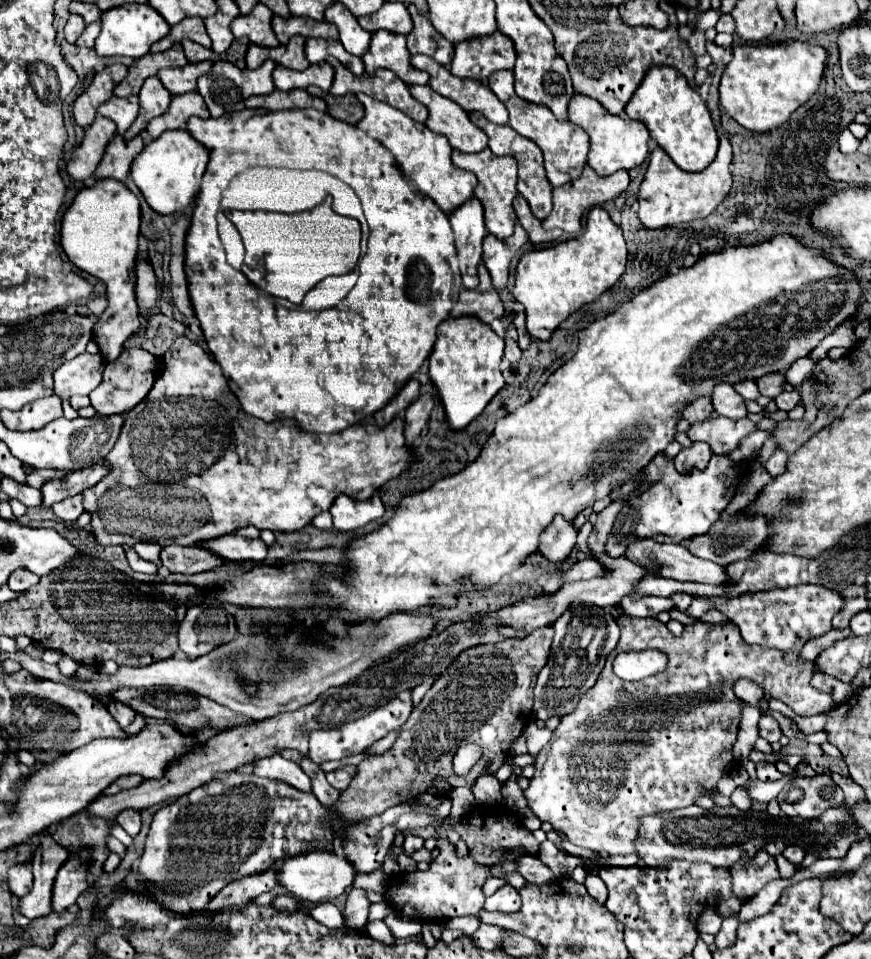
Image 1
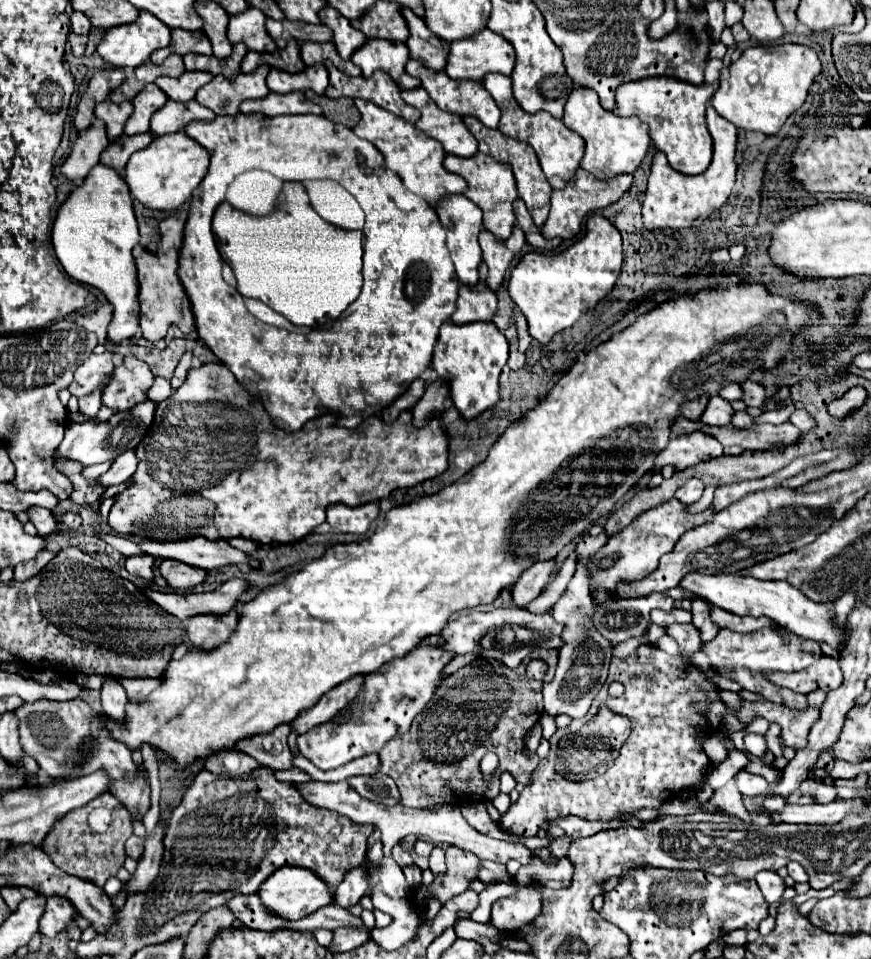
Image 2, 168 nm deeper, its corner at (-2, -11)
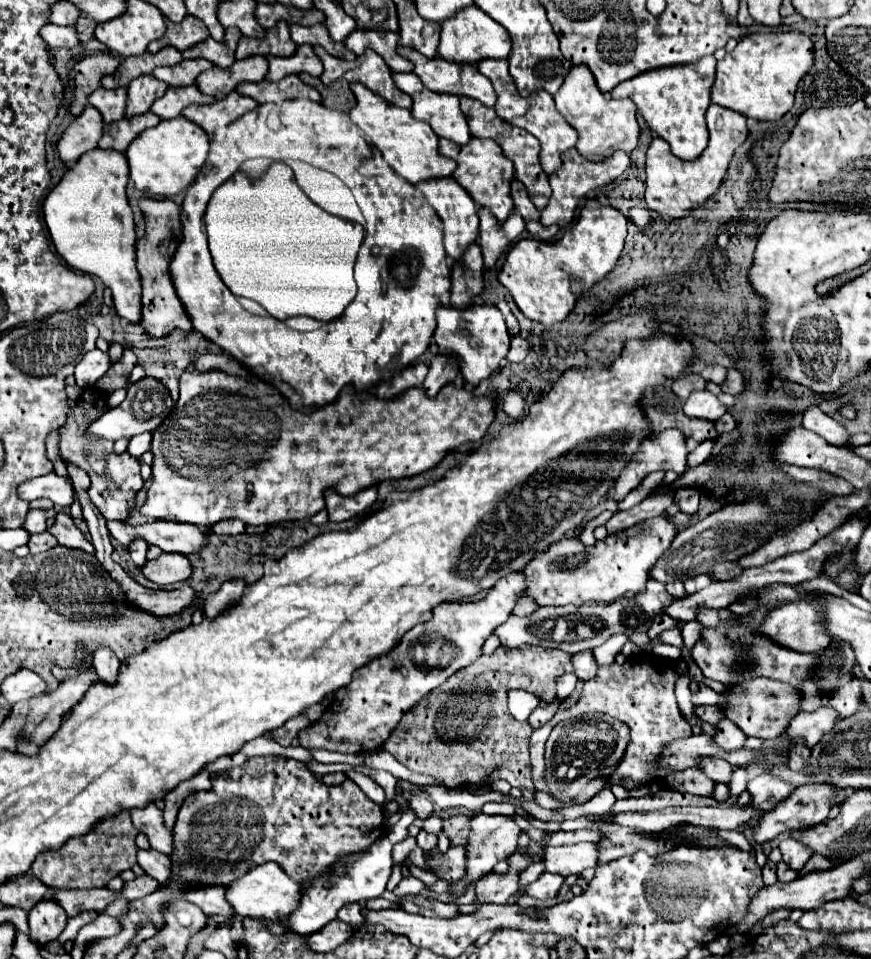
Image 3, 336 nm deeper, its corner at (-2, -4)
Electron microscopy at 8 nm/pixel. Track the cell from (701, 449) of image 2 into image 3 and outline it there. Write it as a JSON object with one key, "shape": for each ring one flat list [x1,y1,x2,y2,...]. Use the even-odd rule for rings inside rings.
{"shape":[[665,430,649,440,645,440,635,452,631,464,621,472,615,488,607,494,607,498,623,500,633,488,641,484,641,480,655,470,673,470,683,474,687,470,687,444,685,436,679,430]]}

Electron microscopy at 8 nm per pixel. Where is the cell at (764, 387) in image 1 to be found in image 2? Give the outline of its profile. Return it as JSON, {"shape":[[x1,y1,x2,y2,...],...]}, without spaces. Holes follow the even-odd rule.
{"shape":[[743,381,741,383,741,389,743,389,743,401,749,405,749,407,761,407,763,401,765,401,765,389,763,385,755,383,755,381]]}

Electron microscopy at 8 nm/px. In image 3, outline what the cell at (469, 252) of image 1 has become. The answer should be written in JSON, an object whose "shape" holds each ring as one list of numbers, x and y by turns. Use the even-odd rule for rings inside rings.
{"shape":[[443,178,443,180,429,180,423,184,417,184,417,188,425,194,427,202,435,208,437,216,443,220,445,226,445,250,455,260,461,262,465,250,477,240,479,236,479,216,477,216,477,204,473,198,465,192,461,184,455,182,455,178]]}

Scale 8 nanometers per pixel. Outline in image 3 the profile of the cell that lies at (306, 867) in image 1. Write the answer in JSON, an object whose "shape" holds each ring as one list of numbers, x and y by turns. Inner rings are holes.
{"shape":[[267,862,263,866,251,868,243,878,235,880,227,886,227,900,233,906,233,924,231,924,231,938,239,940,239,932,243,932,243,918,267,918,267,920,283,920,291,912,295,912,303,898,303,886,291,880,291,876,275,862]]}

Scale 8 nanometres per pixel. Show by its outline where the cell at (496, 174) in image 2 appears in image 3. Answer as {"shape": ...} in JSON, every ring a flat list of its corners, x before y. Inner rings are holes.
{"shape":[[473,138,469,144,459,146,459,144,451,144,451,140,441,140,439,152,457,162,457,170,453,172,453,178,469,192,469,196,479,206,489,208,499,222,505,222,509,214,513,212,513,200,509,194,509,186,515,176,515,170,513,170,511,160,501,152,499,144,495,144,493,140]]}

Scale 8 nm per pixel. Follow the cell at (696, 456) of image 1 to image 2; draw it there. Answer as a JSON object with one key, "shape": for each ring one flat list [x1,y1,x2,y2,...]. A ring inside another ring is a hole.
{"shape":[[689,479,681,489,677,489,675,499,679,499,685,505,691,505,691,503,695,503,701,497,703,489,705,489,705,485,699,479]]}

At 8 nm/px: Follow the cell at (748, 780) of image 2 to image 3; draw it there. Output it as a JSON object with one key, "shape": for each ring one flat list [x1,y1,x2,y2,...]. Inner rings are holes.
{"shape":[[703,758,701,760,701,770,713,780,713,782,729,782,729,778,733,776,735,766,731,766,725,760,719,758]]}

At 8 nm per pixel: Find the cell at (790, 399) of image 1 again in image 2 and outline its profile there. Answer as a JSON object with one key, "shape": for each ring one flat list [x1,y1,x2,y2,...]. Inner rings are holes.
{"shape":[[795,409,789,421,791,421,793,425,797,425,797,427,799,427,803,433,807,433,807,431,811,431,811,429,815,427,813,417,811,417,811,415,809,415,805,409]]}

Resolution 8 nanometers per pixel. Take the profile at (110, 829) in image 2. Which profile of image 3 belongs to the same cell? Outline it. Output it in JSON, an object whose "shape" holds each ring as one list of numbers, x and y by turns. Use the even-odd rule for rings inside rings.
{"shape":[[121,810,119,814,99,822,91,832,83,836,69,838,59,850,45,850,41,852,33,866,31,872,43,880,47,886,55,888,97,888,97,886,107,886,107,882,117,876,119,872,131,868,135,860,135,836,139,830,131,824,129,812]]}

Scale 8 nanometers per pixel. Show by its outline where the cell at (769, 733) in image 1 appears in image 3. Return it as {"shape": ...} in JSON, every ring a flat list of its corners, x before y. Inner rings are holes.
{"shape":[[723,720,717,724,717,736,713,738,713,742,721,748,721,750,735,750,741,748,747,740,747,734,741,728,735,728,735,724,731,724,731,720]]}

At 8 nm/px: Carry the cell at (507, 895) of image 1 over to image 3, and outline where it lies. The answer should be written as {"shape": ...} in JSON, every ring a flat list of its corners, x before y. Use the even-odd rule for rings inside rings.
{"shape":[[543,872,533,884,527,884,523,888,521,896,531,896,531,898,537,898,537,900,549,900,549,898,557,896,561,884,563,884,563,876]]}

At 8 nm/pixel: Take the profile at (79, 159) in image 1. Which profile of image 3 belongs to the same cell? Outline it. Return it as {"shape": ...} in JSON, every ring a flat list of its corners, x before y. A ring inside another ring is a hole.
{"shape":[[87,106,79,118,75,118,57,142,61,160,71,166,85,152,95,150,99,136,103,136,103,118,95,106]]}

